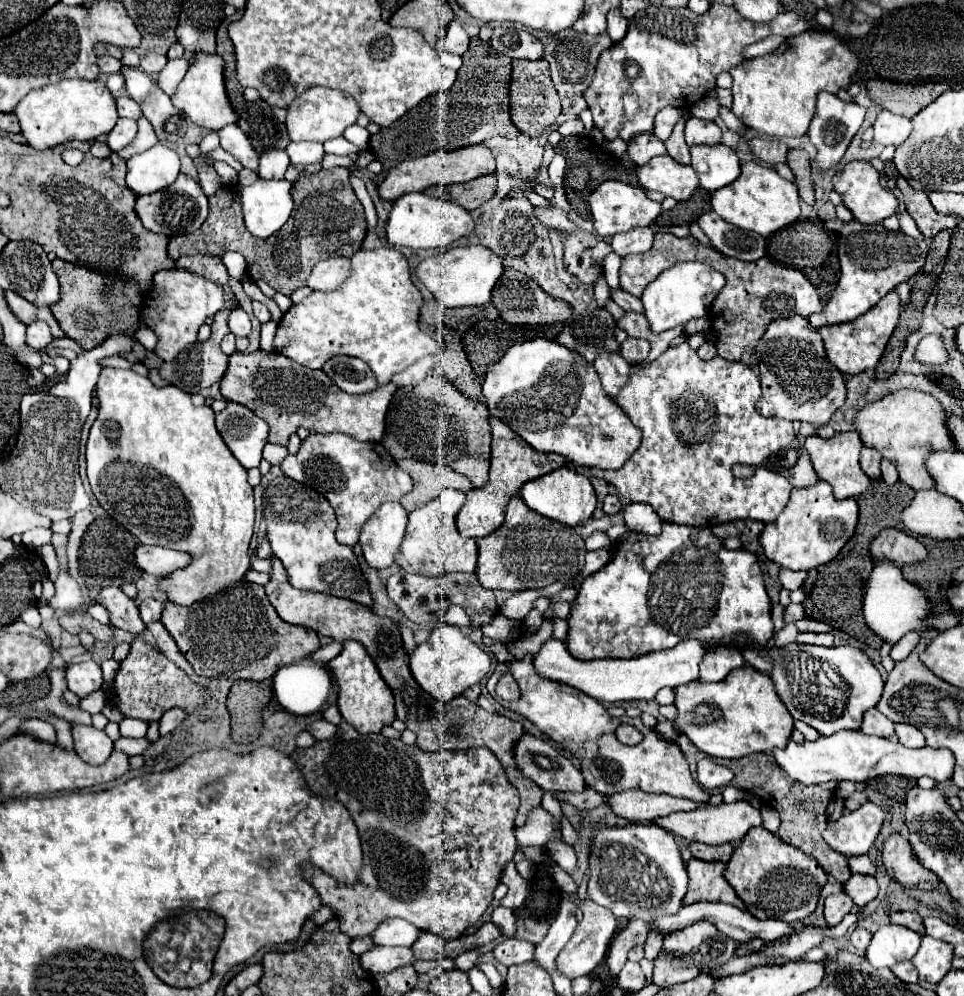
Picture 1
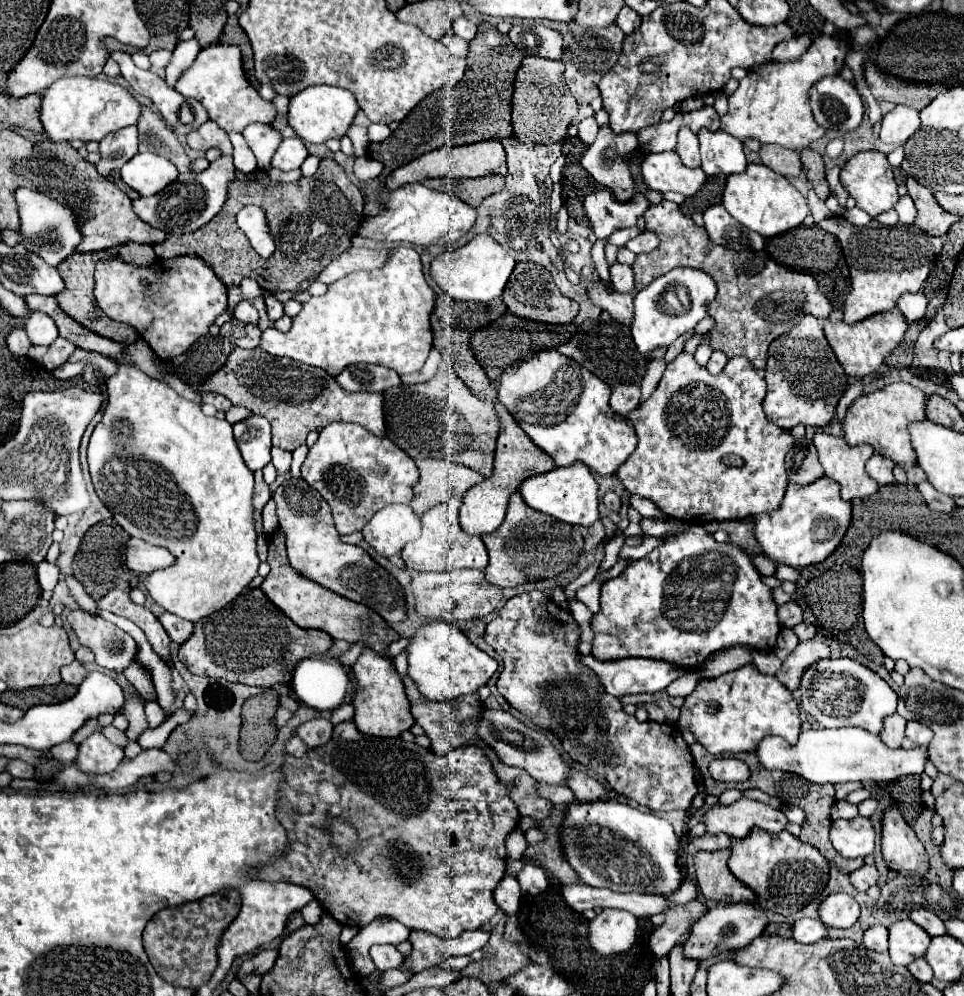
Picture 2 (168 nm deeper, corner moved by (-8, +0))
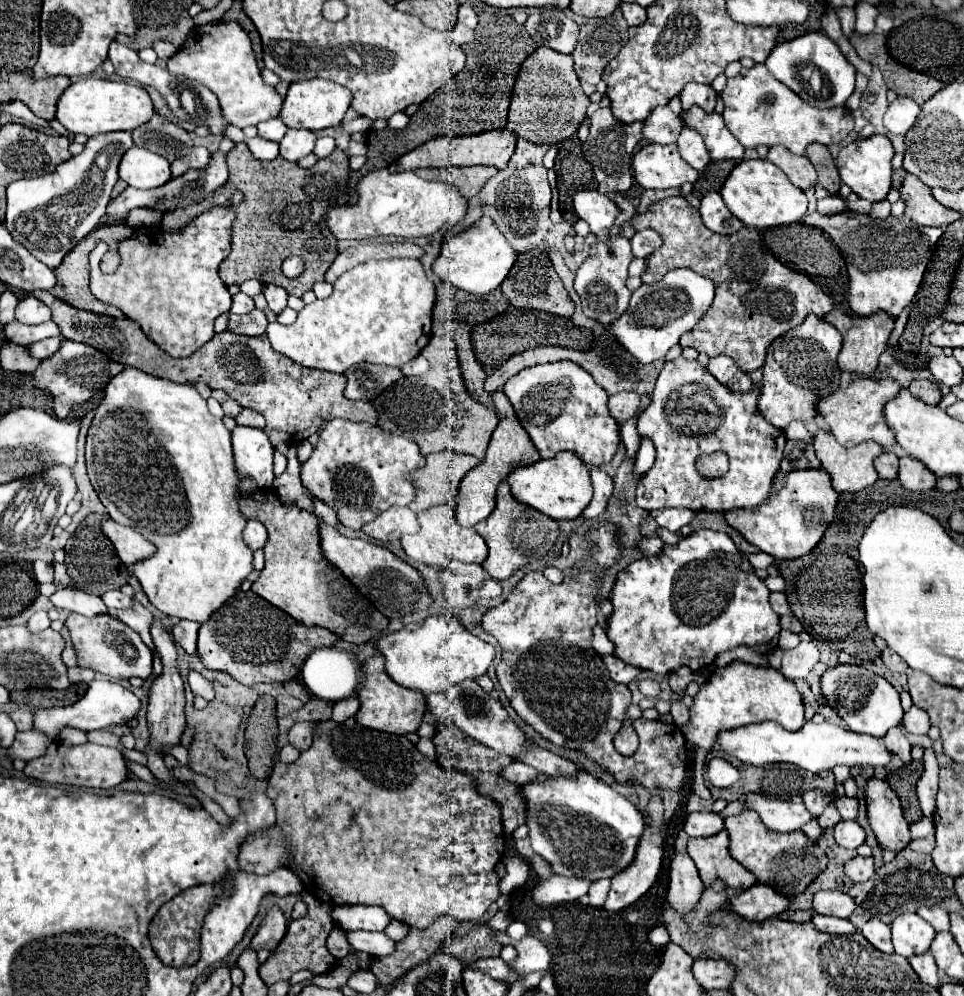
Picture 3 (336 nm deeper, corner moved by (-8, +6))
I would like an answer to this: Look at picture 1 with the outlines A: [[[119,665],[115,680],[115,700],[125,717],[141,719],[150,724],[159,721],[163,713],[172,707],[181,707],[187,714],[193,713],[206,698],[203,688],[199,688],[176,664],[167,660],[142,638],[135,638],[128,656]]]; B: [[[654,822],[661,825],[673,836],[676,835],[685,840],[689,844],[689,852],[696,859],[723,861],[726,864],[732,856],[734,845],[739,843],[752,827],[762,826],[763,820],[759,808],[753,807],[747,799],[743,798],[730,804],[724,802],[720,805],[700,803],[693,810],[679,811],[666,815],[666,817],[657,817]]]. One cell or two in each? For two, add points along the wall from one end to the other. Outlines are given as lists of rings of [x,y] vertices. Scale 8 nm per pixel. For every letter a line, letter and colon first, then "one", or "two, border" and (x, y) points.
A: one
B: two, border (688, 843), (690, 841), (698, 841), (711, 845), (722, 842), (732, 842), (734, 844)

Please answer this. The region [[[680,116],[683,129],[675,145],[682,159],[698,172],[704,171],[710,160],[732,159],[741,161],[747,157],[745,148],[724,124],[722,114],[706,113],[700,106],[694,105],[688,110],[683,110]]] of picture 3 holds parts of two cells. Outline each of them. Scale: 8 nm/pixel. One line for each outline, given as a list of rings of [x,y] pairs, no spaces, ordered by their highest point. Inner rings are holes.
[[[694,105],[688,110],[683,110],[680,116],[683,127],[694,129],[702,136],[711,160],[741,161],[747,157],[745,148],[724,124],[722,114],[706,113],[700,106]]]
[[[683,127],[675,145],[682,159],[694,167],[694,169],[697,169],[698,172],[704,171],[711,160],[702,136],[694,129]]]

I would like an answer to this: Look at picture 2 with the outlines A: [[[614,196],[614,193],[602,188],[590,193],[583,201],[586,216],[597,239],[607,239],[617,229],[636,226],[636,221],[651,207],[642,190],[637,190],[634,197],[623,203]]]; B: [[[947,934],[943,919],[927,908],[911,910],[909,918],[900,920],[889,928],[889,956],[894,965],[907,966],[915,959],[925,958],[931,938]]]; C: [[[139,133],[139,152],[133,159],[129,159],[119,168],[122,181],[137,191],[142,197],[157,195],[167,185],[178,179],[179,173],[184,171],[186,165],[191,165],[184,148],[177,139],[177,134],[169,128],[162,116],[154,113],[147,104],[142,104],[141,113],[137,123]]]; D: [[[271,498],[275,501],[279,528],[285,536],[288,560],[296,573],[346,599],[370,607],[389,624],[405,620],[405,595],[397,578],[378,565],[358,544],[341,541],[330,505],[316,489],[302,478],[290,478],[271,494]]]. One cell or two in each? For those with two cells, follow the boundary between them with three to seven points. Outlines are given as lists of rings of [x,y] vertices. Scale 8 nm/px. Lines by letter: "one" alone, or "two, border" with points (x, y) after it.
A: one
B: two, border (908, 918), (915, 922), (930, 938)
C: two, border (139, 152), (153, 151), (162, 154), (178, 170)
D: one

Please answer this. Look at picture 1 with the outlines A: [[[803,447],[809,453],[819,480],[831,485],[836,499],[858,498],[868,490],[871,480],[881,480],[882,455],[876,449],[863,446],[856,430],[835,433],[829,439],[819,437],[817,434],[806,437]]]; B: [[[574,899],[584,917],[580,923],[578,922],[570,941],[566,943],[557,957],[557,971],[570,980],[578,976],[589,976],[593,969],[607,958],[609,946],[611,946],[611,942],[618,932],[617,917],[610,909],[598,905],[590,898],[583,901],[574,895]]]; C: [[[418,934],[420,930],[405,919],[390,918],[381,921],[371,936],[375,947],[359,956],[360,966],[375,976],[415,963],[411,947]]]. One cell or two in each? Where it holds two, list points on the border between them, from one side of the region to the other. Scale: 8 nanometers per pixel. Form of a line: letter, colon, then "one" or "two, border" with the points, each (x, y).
A: two, border (863, 446), (858, 458), (859, 467), (870, 480)
B: one
C: two, border (375, 946), (402, 945), (410, 947)

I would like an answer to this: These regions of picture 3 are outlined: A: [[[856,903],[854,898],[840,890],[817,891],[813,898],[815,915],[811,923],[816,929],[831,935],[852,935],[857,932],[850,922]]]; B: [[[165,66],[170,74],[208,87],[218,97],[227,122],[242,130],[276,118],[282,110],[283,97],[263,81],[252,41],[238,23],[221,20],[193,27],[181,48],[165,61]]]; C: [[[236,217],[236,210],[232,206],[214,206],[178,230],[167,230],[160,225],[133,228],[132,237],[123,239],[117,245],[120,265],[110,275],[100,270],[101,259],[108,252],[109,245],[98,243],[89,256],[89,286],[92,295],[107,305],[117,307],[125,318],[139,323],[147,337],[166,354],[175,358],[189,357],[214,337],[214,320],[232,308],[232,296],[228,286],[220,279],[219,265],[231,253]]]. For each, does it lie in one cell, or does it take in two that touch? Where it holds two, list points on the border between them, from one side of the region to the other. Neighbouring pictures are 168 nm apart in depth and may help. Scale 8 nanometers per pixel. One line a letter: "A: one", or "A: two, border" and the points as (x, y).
A: two, border (815, 914), (832, 916), (848, 918)
B: one
C: one

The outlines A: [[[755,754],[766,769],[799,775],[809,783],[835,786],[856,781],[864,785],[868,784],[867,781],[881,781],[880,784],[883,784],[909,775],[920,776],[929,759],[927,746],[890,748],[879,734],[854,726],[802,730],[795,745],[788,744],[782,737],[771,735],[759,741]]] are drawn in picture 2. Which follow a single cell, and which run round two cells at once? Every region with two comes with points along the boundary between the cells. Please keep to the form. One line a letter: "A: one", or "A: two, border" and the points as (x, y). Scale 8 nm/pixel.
A: one

